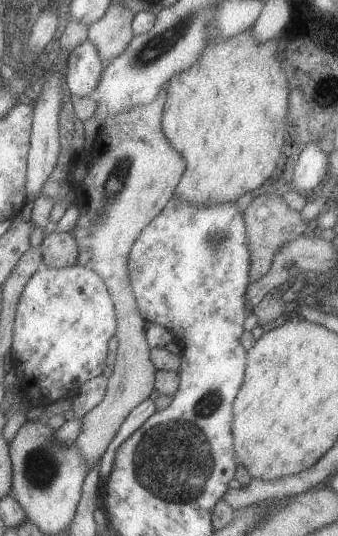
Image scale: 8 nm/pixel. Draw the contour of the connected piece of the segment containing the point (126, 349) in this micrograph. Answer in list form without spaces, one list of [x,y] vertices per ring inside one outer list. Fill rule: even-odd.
[[[162,89],[154,103],[150,103],[150,105],[136,105],[132,109],[126,109],[126,111],[116,113],[113,117],[108,117],[99,129],[99,134],[92,149],[84,154],[88,162],[91,163],[88,175],[86,175],[86,179],[81,184],[77,184],[74,187],[75,201],[80,210],[80,218],[71,230],[79,248],[77,264],[98,273],[106,283],[115,306],[117,316],[115,337],[118,338],[120,344],[115,351],[116,363],[113,367],[114,372],[107,379],[106,396],[101,403],[98,403],[94,409],[90,409],[82,417],[82,423],[80,423],[82,429],[80,429],[78,438],[74,441],[78,445],[84,461],[86,461],[88,471],[92,471],[98,465],[98,462],[101,461],[112,439],[118,433],[118,429],[120,429],[126,417],[130,415],[130,411],[136,405],[140,405],[142,401],[148,399],[148,397],[152,397],[155,391],[157,368],[150,359],[150,347],[145,333],[147,322],[142,318],[138,305],[136,305],[128,272],[128,261],[132,245],[134,245],[140,233],[146,228],[146,225],[150,225],[150,221],[154,221],[164,210],[164,205],[168,205],[168,201],[173,199],[176,187],[182,178],[182,173],[186,169],[186,163],[182,161],[182,155],[176,153],[170,147],[170,143],[166,141],[166,135],[162,131],[160,119],[162,119],[162,113],[164,113],[164,105],[166,105],[166,91]],[[112,177],[117,178],[124,184],[122,191],[116,193],[106,189],[106,182]]]

